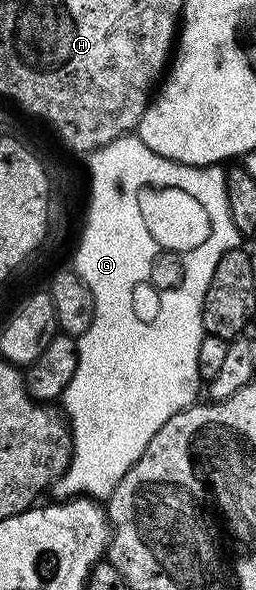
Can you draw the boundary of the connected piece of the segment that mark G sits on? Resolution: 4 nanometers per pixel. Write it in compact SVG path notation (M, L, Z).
M137 136L134 140L122 140L113 144L94 156L94 204L90 216L89 232L86 232L86 241L82 246L81 255L75 259L81 265L78 277L92 290L94 299L94 317L92 326L84 330L82 336L77 337L78 361L76 374L72 374L72 382L64 390L60 398L60 408L64 413L69 426L70 435L74 438L74 456L70 460L66 473L57 477L52 484L52 492L58 498L77 498L88 496L99 502L105 501L116 490L120 478L128 474L128 470L144 454L148 442L176 413L191 407L199 399L198 387L200 381L196 370L196 353L200 351L200 342L204 335L202 331L202 307L204 294L208 290L208 282L212 282L212 274L216 274L216 262L230 249L239 247L240 237L236 226L232 222L232 214L228 210L228 190L226 189L226 172L218 166L199 166L196 164L181 164L175 160L164 158L148 146Z

